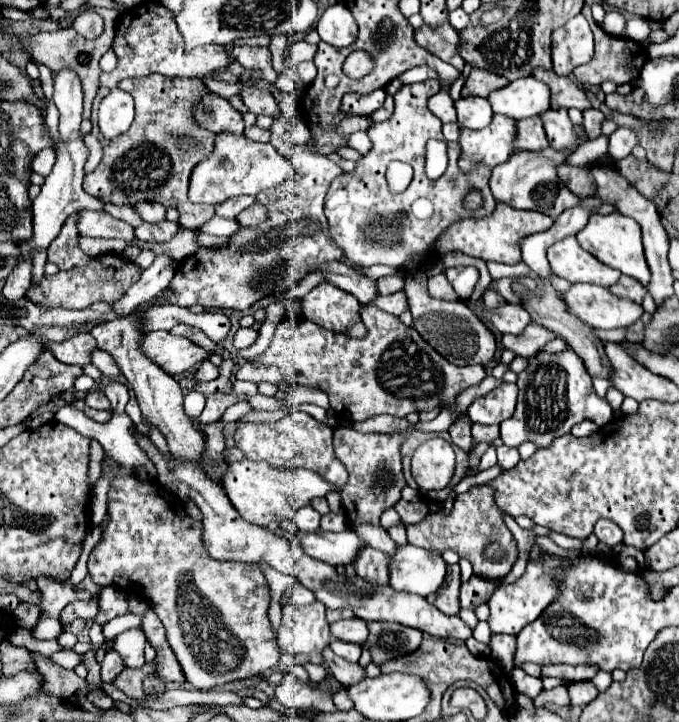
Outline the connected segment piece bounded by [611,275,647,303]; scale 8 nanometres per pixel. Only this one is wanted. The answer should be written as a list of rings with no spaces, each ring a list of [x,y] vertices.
[[[623,275],[623,277],[611,287],[611,291],[613,291],[615,295],[619,295],[619,297],[629,297],[629,299],[633,299],[635,303],[641,303],[643,297],[645,297],[645,293],[647,293],[647,289],[645,289],[639,281],[635,281],[633,277],[627,277],[627,275]]]

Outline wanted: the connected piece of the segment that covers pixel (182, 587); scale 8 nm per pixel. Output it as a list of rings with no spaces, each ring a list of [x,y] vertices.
[[[131,477],[115,479],[111,483],[107,505],[111,521],[107,529],[103,529],[101,545],[91,551],[89,575],[99,587],[115,583],[121,591],[131,589],[135,595],[151,603],[167,631],[171,649],[181,661],[187,681],[195,689],[207,691],[229,681],[261,675],[279,663],[275,631],[267,617],[271,593],[259,565],[211,559],[203,547],[201,521],[191,519],[185,509],[181,511],[181,499],[177,495],[167,491],[165,501],[165,489],[159,483],[145,483]]]

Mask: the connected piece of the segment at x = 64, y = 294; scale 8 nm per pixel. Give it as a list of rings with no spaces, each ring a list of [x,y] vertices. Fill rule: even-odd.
[[[109,253],[105,255],[105,261],[101,257],[93,257],[85,267],[61,271],[53,277],[45,275],[37,285],[37,289],[35,287],[29,289],[27,297],[37,305],[41,305],[43,309],[51,309],[51,307],[85,309],[99,301],[105,301],[105,303],[117,301],[117,297],[121,297],[121,293],[125,293],[125,289],[129,289],[129,285],[133,285],[133,281],[137,281],[139,275],[141,275],[141,269],[137,265],[127,261],[123,255]]]

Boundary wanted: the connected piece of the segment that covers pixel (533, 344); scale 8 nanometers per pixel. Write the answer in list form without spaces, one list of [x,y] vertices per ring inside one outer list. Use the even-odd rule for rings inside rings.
[[[531,323],[529,329],[525,329],[525,333],[513,337],[513,335],[503,335],[503,345],[505,349],[515,351],[521,357],[533,357],[537,351],[541,351],[545,347],[545,343],[553,341],[557,335],[553,331],[549,331],[543,325],[535,325]]]

